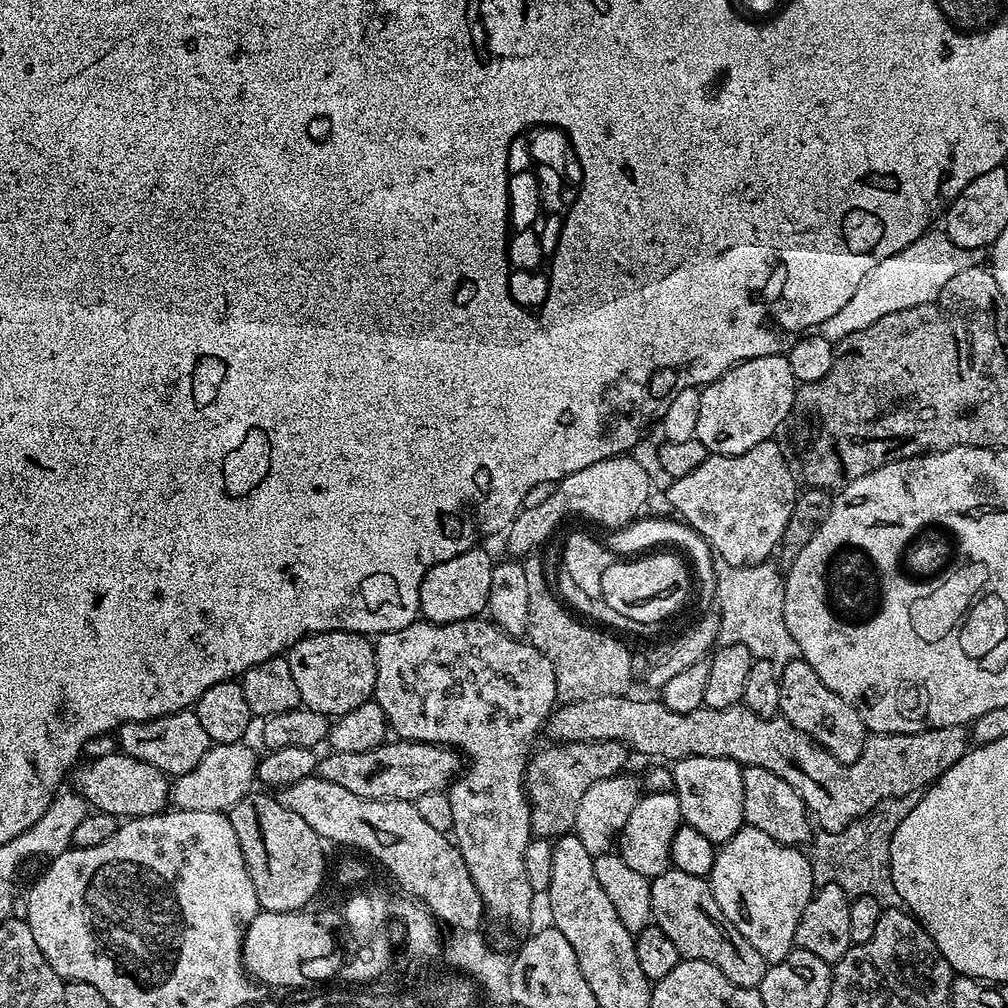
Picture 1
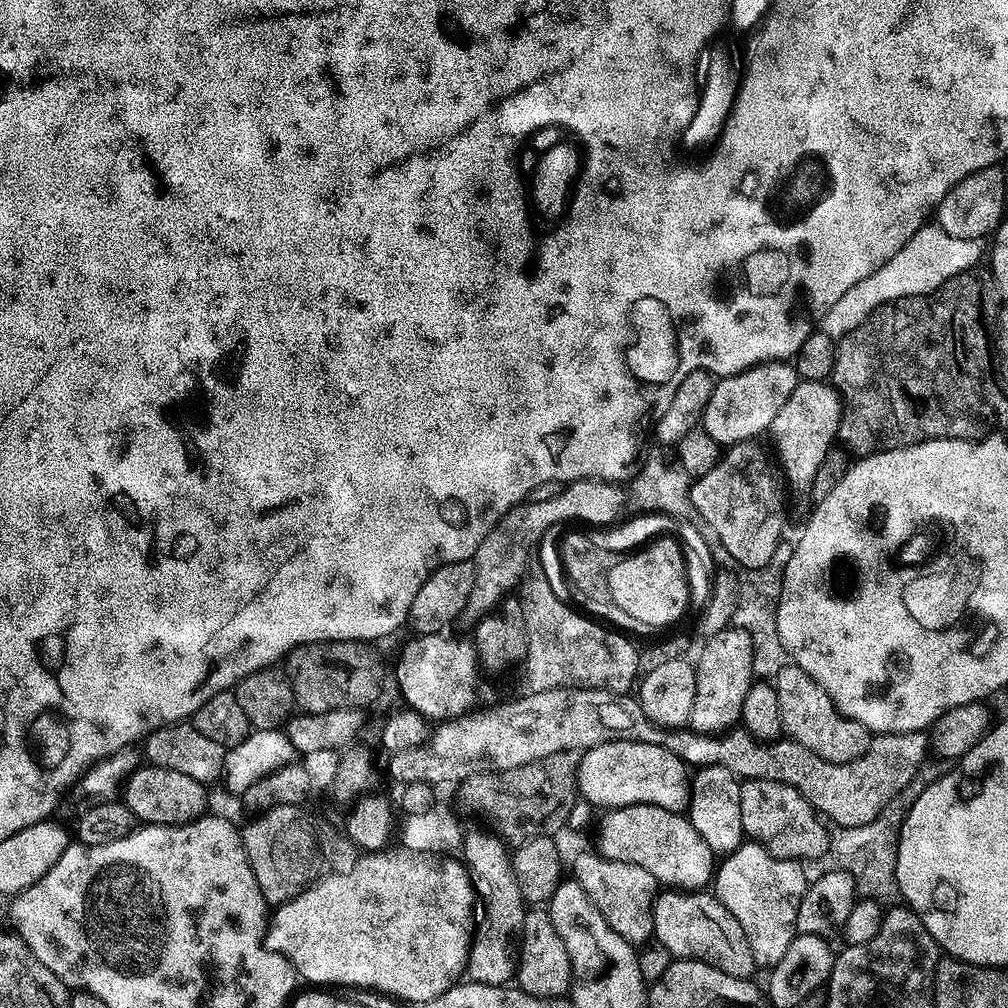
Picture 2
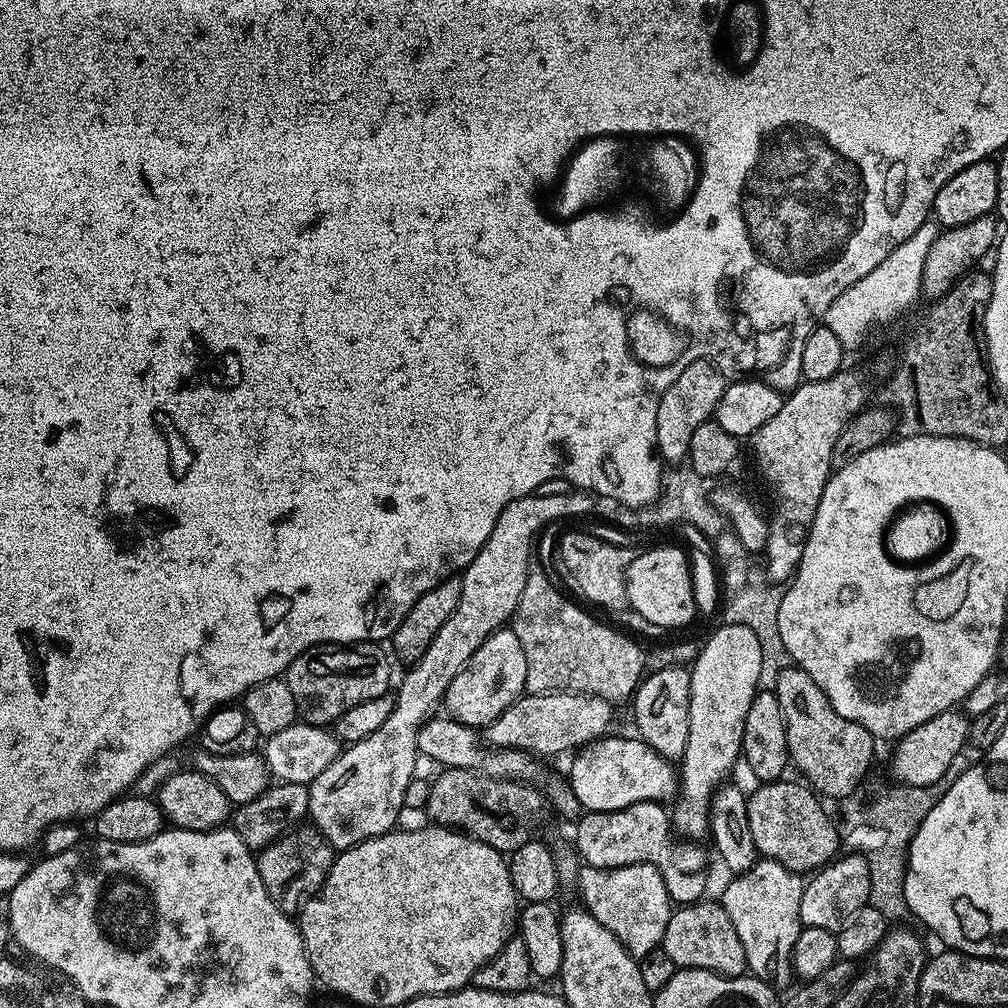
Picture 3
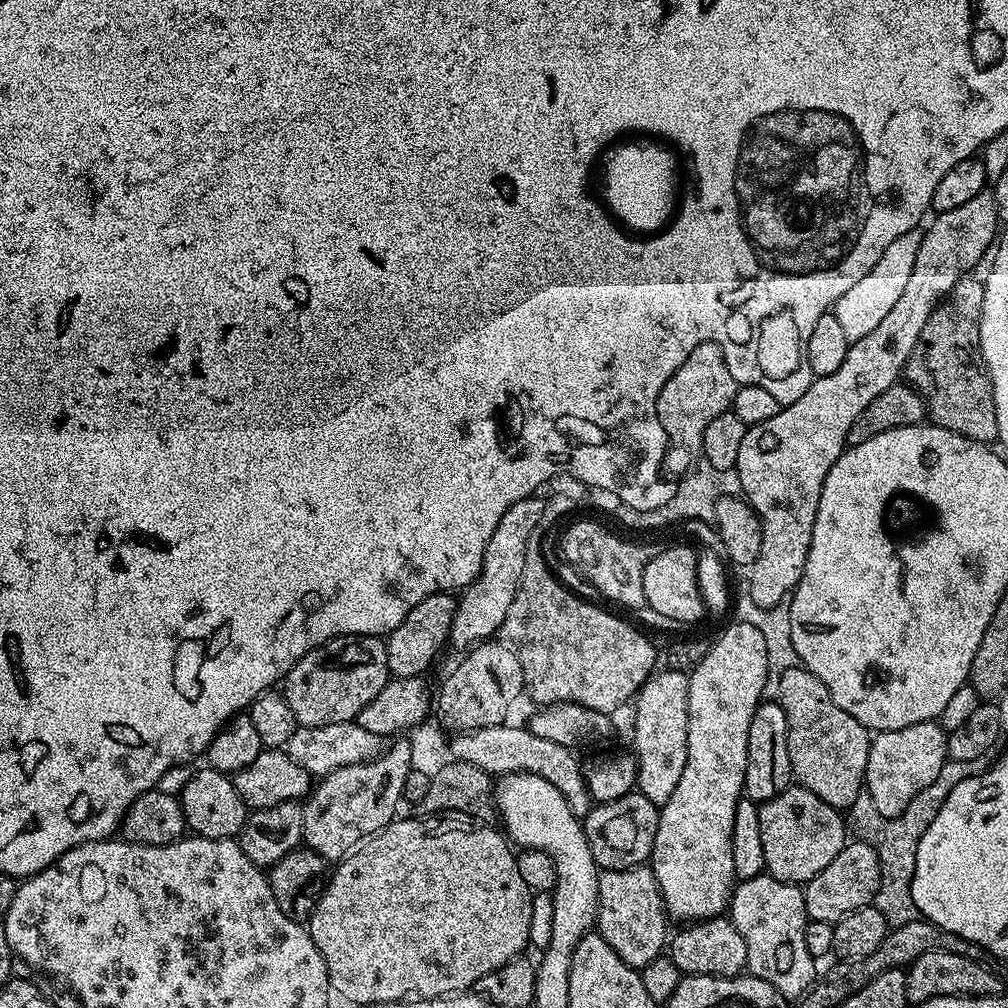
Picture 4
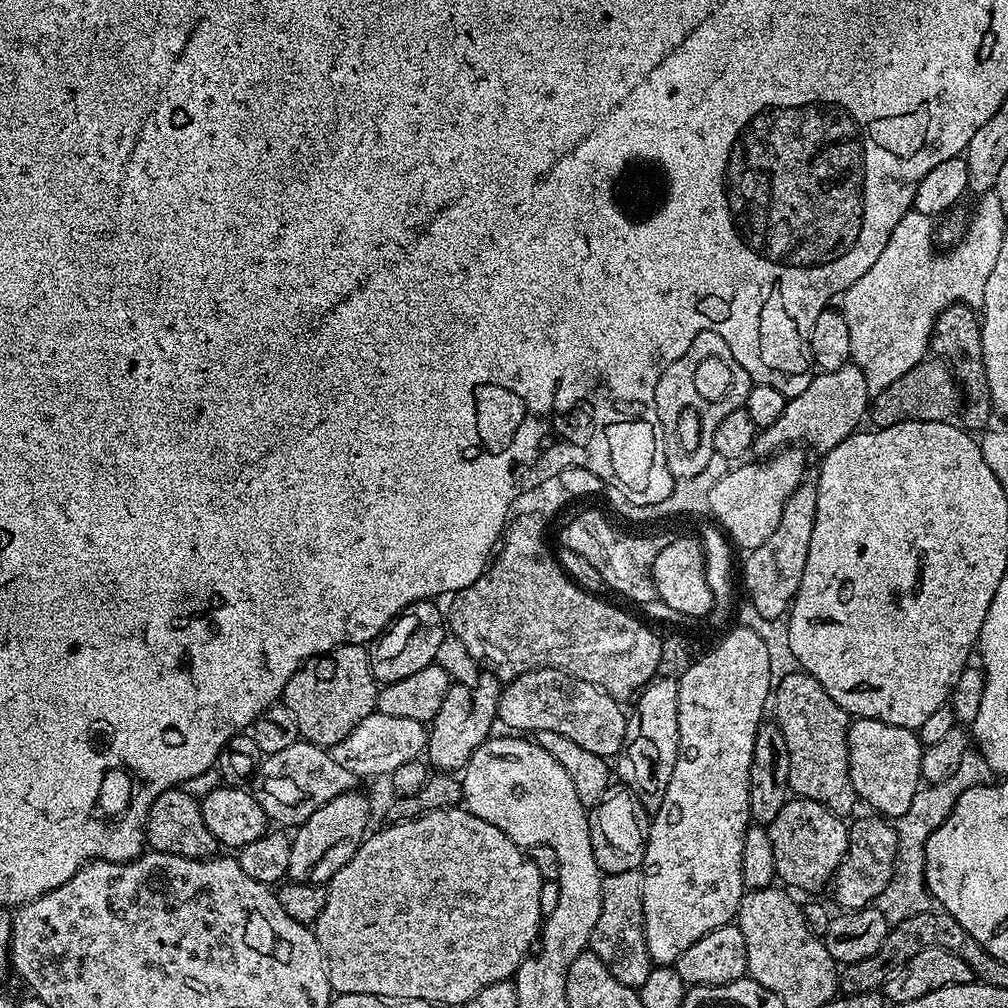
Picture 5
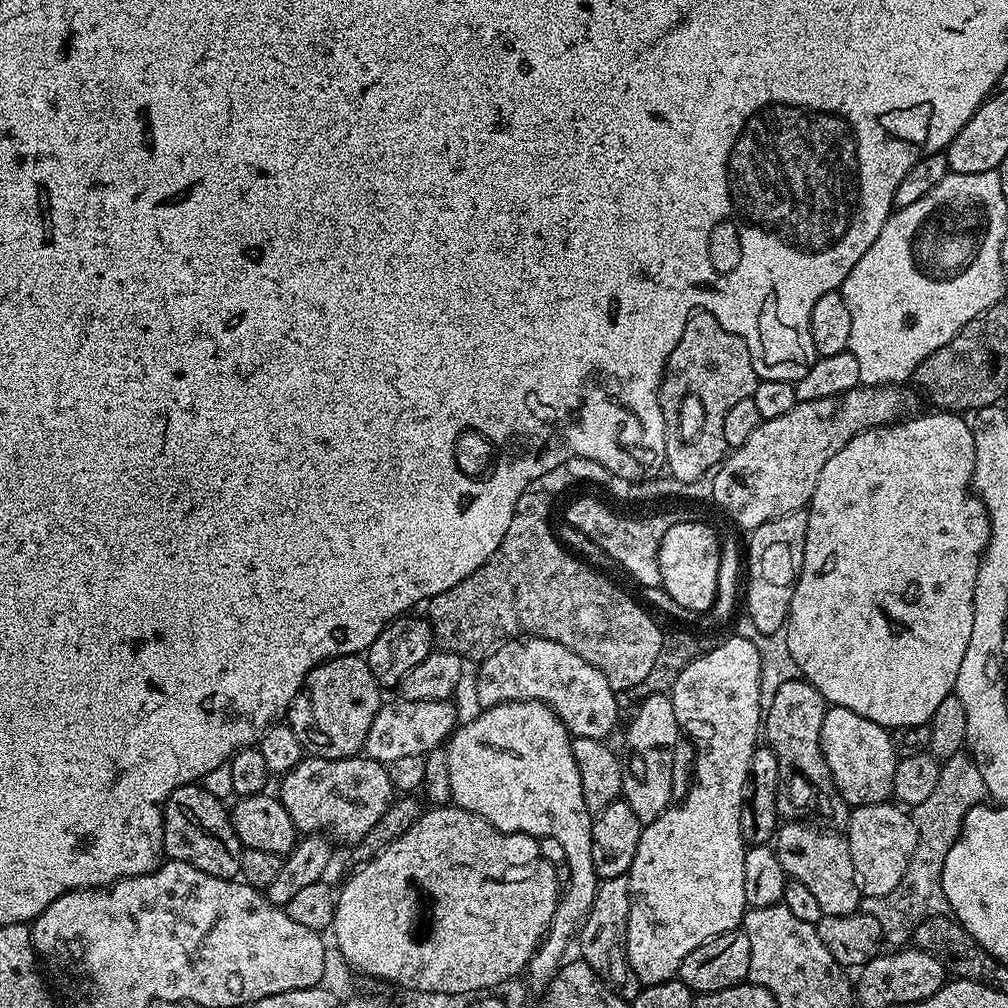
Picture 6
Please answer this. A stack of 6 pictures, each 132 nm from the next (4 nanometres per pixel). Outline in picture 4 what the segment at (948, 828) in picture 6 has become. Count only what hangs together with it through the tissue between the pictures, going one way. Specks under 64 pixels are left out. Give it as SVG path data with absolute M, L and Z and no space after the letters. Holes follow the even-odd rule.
M947 760L942 766L942 774L938 774L938 778L934 782L930 782L930 786L926 786L926 790L914 794L910 806L906 806L904 813L901 816L895 816L893 820L888 820L882 814L878 814L878 810L872 804L872 799L866 794L861 794L856 799L856 803L852 805L850 815L856 819L857 826L865 832L861 833L869 844L882 850L880 852L880 885L876 891L874 907L882 914L882 918L886 918L886 922L890 926L905 924L917 919L918 913L912 897L912 879L918 854L918 842L922 838L922 834L926 834L926 826L930 826L930 822L934 822L935 816L938 815L938 810L942 810L950 790L954 790L954 786L958 786L958 782L980 775L981 771L980 760L967 760L966 762Z

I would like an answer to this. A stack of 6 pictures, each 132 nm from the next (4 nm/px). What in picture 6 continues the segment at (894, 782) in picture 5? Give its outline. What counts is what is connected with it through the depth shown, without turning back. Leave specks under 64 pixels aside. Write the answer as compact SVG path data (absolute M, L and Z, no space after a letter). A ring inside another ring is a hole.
M832 706L825 711L820 727L820 749L828 767L828 775L832 778L832 785L850 806L883 804L892 796L892 783L898 763L892 736L893 733L889 729L883 728L878 722L870 722L870 718L862 718L862 714L854 714L854 710Z

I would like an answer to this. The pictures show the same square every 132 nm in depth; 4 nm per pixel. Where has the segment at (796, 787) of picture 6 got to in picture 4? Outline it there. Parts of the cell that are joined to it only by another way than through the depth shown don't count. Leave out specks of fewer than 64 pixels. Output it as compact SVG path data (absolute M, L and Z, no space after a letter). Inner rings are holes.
M803 666L779 673L778 702L786 710L790 766L795 783L837 810L851 809L861 796L872 736L858 718L846 714L830 698L830 690Z

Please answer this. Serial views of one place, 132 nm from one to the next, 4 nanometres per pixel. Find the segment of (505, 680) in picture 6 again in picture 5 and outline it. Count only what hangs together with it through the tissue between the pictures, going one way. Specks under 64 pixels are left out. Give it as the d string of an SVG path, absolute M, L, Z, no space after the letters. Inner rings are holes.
M536 666L524 671L520 676L516 677L512 684L506 684L501 689L501 694L499 698L499 706L497 708L497 719L499 723L502 725L506 725L510 728L511 731L519 732L519 733L527 733L526 730L530 730L532 732L537 732L537 734L543 734L545 732L562 734L563 737L568 738L572 742L578 743L578 746L582 746L584 750L589 750L591 753L598 754L599 756L605 758L612 758L612 755L616 753L616 755L623 749L624 740L625 740L625 730L627 728L627 713L623 712L621 708L623 708L619 701L613 699L612 696L605 694L604 691L601 690L596 684L588 683L585 680L582 680L577 677L569 677L567 673L562 671L561 669L556 669L551 666Z

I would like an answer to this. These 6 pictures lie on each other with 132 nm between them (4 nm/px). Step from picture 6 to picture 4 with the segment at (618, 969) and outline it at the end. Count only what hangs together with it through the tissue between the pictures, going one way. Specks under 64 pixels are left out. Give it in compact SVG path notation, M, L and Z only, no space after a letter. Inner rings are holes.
M651 867L609 868L598 878L598 910L595 931L610 942L614 954L631 968L642 969L662 955L670 936L669 917L664 910L658 882Z

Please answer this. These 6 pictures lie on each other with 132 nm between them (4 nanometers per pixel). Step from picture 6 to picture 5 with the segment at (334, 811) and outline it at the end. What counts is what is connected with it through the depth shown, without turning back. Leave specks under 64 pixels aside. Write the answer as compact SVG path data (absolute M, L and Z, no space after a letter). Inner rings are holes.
M301 738L294 742L294 746L286 746L286 750L278 750L278 754L261 759L260 770L254 777L255 784L256 800L273 825L299 826L314 814L314 810L322 810L326 802L353 791L358 778L346 770L346 766L338 766L329 749L319 748L317 744Z

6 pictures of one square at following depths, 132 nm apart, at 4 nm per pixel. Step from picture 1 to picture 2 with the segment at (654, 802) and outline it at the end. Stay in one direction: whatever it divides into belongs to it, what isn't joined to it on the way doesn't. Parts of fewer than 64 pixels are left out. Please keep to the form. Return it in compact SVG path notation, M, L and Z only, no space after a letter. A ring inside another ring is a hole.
M654 804L626 805L603 813L595 847L614 862L630 862L650 870L657 882L676 890L704 890L713 883L718 860L702 842L687 815Z

